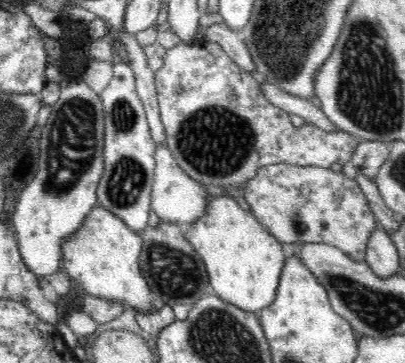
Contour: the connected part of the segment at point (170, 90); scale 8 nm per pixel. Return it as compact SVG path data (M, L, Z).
M211 40L181 43L167 49L163 67L155 72L156 96L167 146L179 168L199 184L222 187L239 193L241 185L251 179L261 165L272 162L290 162L291 165L314 164L333 167L351 161L359 137L343 130L332 132L319 129L315 124L295 127L289 114L273 105L263 92L264 85L239 67L224 49Z

